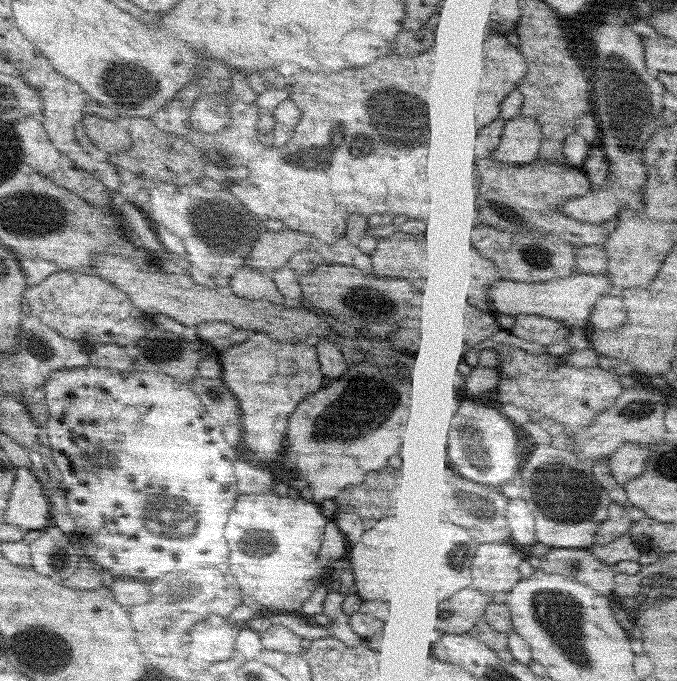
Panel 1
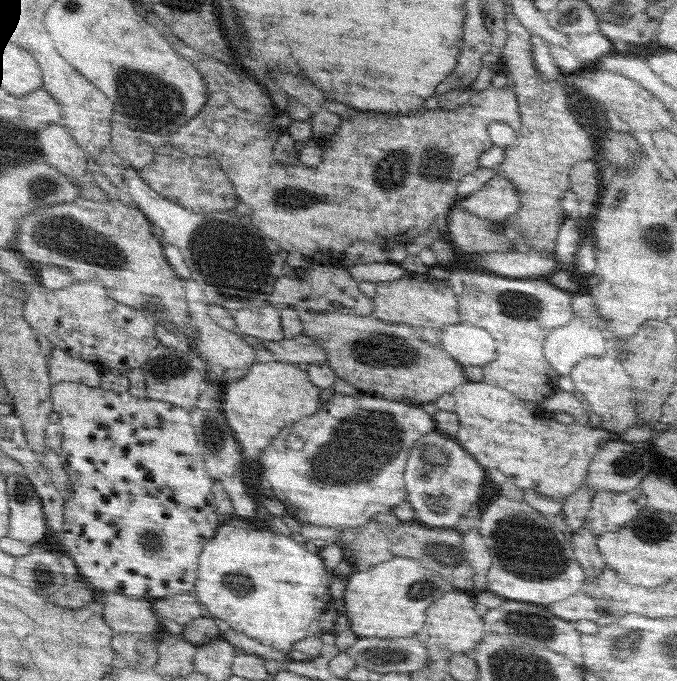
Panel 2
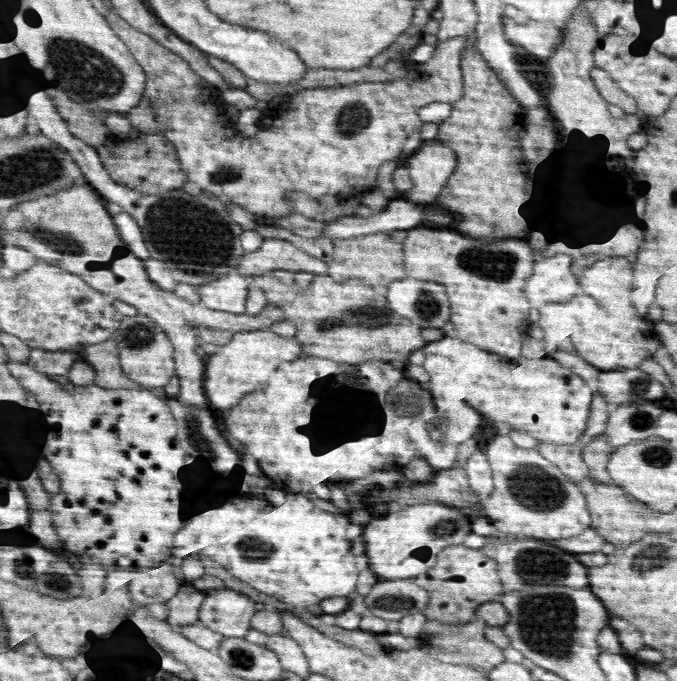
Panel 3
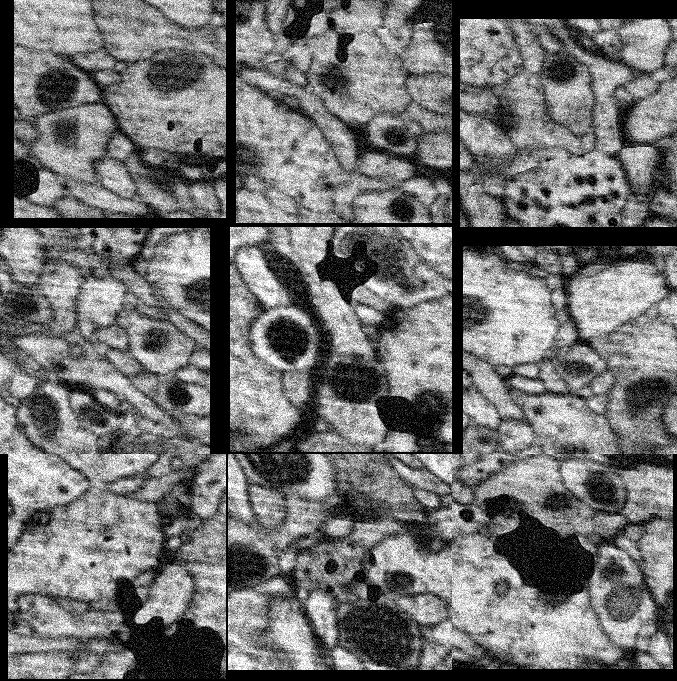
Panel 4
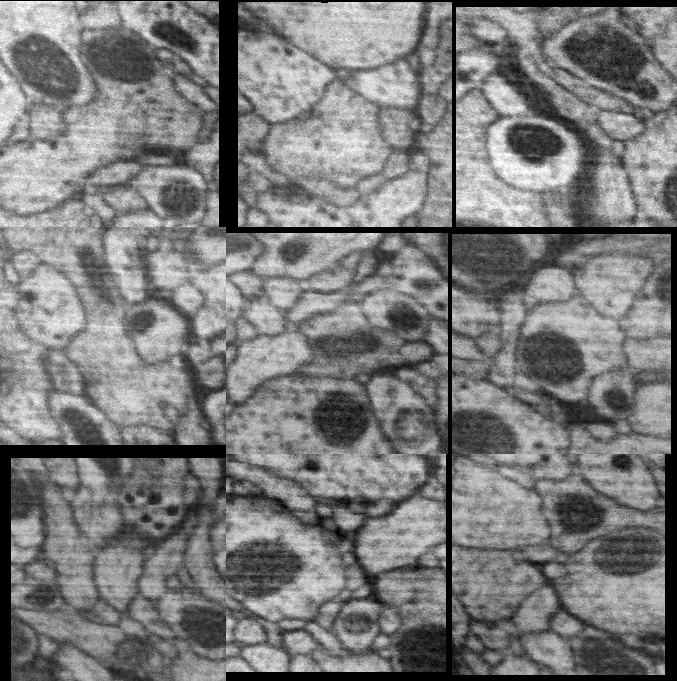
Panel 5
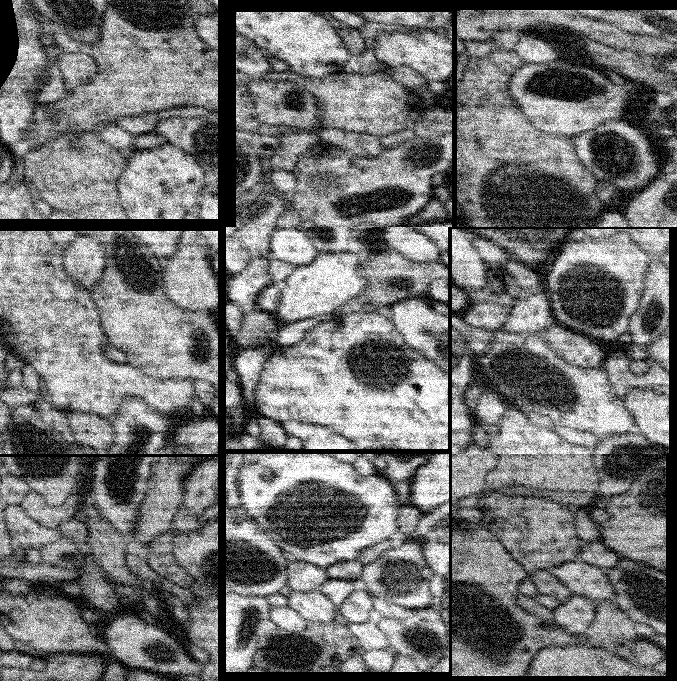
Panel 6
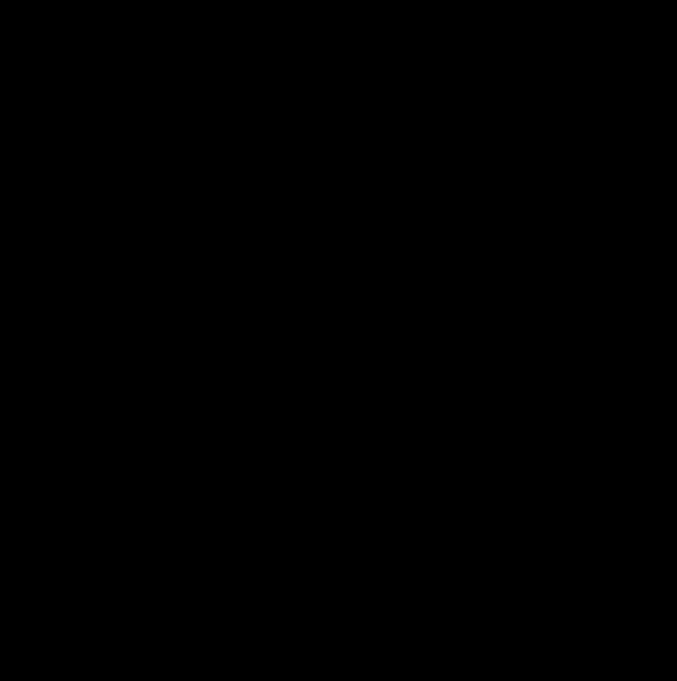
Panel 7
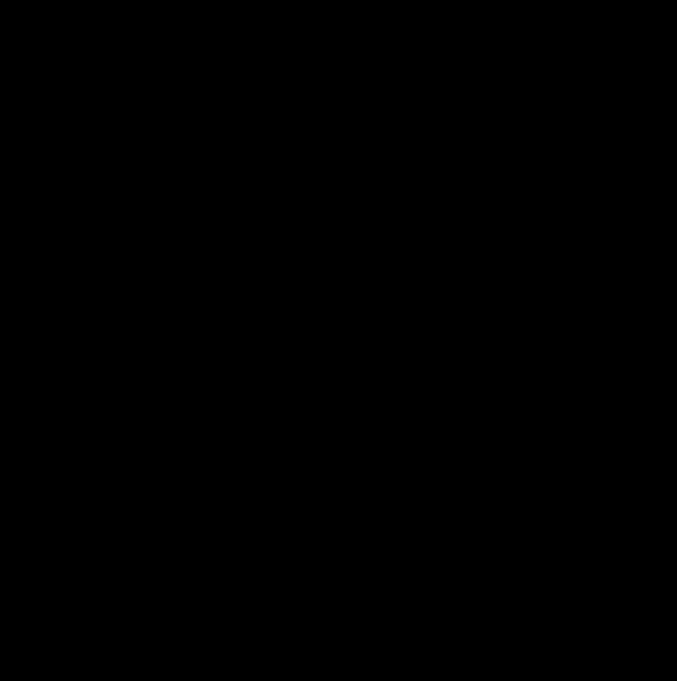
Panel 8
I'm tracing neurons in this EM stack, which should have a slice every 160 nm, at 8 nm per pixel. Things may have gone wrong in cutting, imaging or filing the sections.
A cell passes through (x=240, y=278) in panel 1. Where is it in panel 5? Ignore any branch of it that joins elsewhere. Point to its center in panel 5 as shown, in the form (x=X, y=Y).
(x=225, y=287)

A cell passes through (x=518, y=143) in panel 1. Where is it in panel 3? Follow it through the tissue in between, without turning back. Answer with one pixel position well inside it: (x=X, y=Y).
(x=432, y=164)

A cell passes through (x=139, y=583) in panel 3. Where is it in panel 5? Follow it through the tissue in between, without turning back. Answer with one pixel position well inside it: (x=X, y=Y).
(x=169, y=558)

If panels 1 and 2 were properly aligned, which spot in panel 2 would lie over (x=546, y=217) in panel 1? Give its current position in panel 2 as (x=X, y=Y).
(x=529, y=270)

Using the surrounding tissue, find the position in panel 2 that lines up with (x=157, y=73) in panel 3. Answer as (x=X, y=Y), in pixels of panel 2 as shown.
(x=210, y=94)

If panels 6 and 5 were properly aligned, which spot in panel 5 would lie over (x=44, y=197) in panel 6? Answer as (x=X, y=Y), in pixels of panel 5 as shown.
(x=15, y=236)

